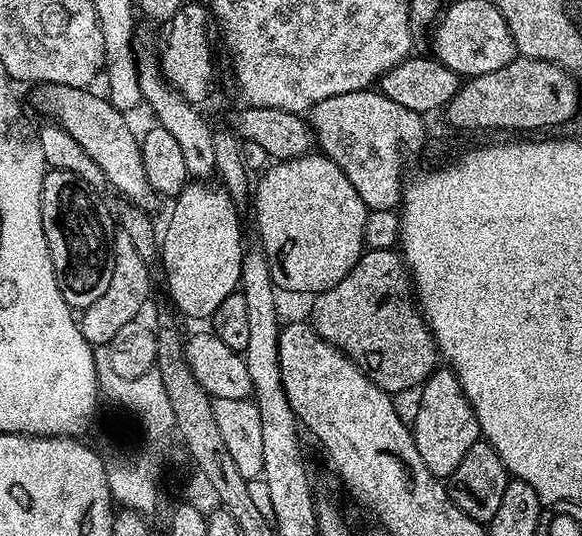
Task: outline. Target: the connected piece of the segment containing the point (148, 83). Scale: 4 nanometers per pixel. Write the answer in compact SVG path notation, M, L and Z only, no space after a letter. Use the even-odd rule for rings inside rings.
M142 37L134 40L134 58L138 61L138 76L140 77L140 93L145 106L154 110L157 126L168 129L172 137L180 145L184 156L187 176L198 181L209 180L216 172L216 152L212 145L215 128L201 115L199 108L190 103L184 96L162 75L159 63L160 51L150 39Z

